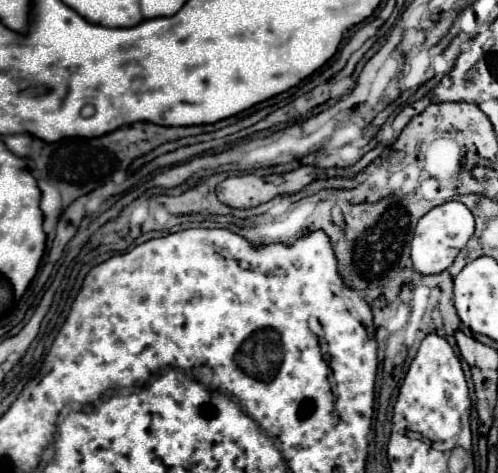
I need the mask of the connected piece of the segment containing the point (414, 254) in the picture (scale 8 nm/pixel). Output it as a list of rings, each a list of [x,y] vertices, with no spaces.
[[[445,202],[433,210],[429,210],[417,224],[413,242],[411,242],[411,260],[413,266],[419,274],[441,274],[443,270],[447,270],[455,256],[459,254],[459,250],[463,248],[463,244],[467,244],[467,240],[473,236],[475,230],[475,222],[473,222],[473,214],[469,212],[469,208],[461,202]]]

